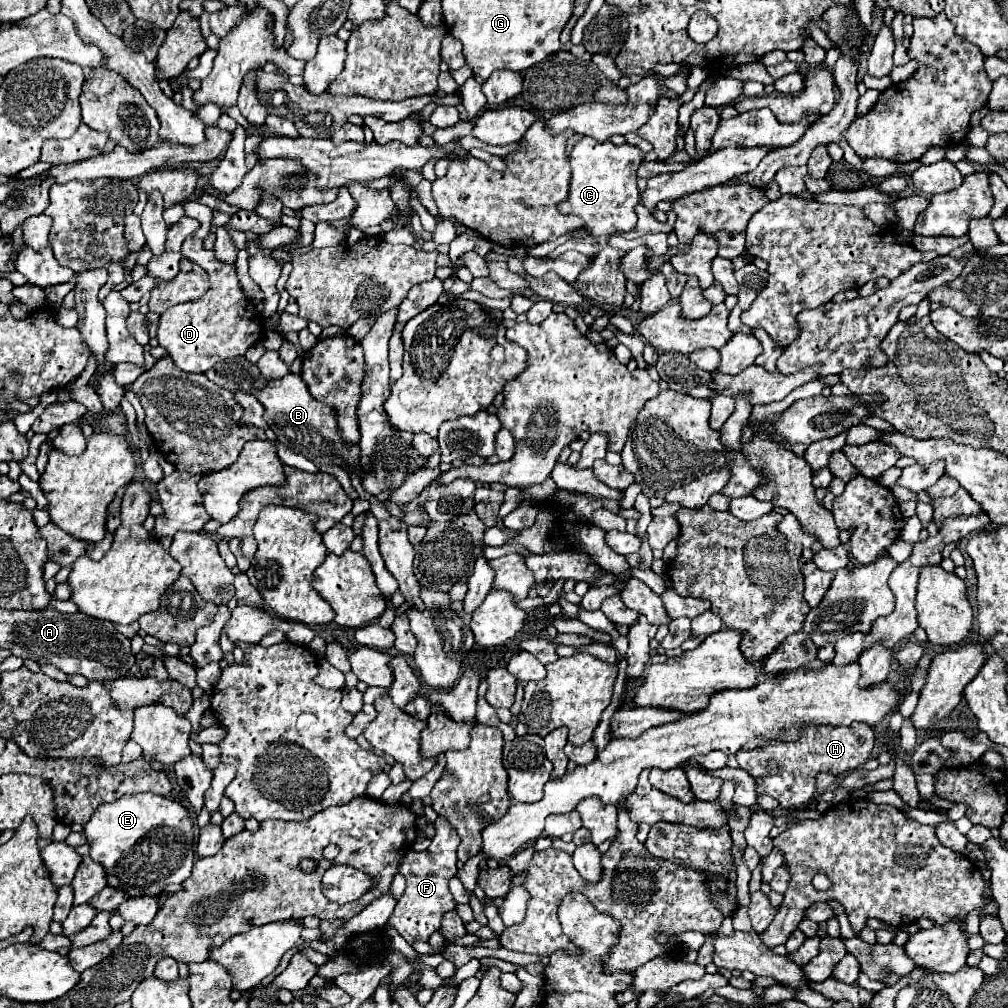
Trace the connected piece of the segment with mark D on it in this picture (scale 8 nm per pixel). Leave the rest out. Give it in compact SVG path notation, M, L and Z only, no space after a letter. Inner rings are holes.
M187 236L181 254L207 270L207 274L211 276L211 288L203 298L195 302L185 302L165 310L159 316L157 340L159 346L169 352L173 364L179 370L207 372L215 362L243 356L249 346L259 342L263 330L261 316L257 314L255 306L245 298L235 276L235 266L221 262L213 250L205 250L199 238Z

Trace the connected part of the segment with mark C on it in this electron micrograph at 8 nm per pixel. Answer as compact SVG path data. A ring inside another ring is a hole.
M589 136L581 138L571 150L571 184L569 196L559 204L559 212L575 214L585 222L591 236L611 236L615 232L629 232L637 224L635 206L639 204L639 188L635 170L643 160L637 146L615 146L609 140L597 142Z

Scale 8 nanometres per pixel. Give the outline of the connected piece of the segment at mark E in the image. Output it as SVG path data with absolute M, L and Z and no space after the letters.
M127 794L111 804L99 806L89 824L83 828L87 844L91 846L91 858L99 862L107 872L107 882L127 896L157 896L165 886L173 882L185 882L191 876L195 862L195 838L193 838L193 820L189 812L175 800L157 794Z

